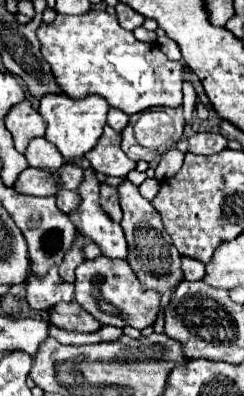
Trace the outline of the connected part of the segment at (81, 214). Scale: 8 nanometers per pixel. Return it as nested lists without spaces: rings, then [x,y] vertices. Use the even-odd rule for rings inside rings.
[[[85,170],[85,180],[79,190],[81,206],[71,214],[71,222],[75,228],[89,240],[97,242],[101,252],[109,258],[127,258],[127,240],[123,228],[101,210],[99,206],[99,182],[95,178],[95,170]]]

